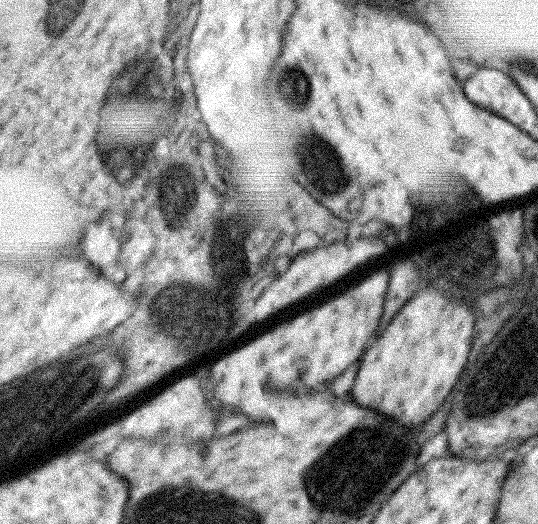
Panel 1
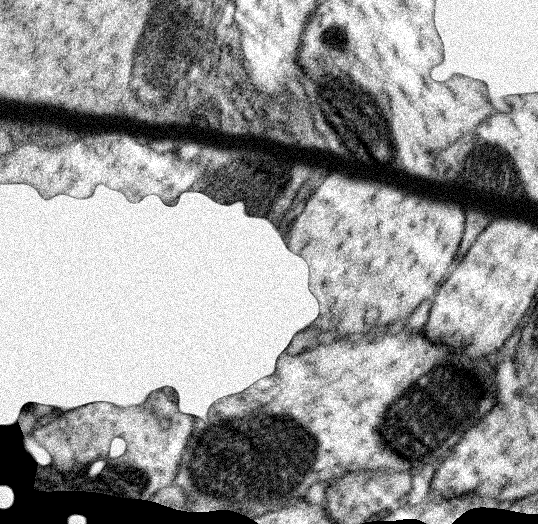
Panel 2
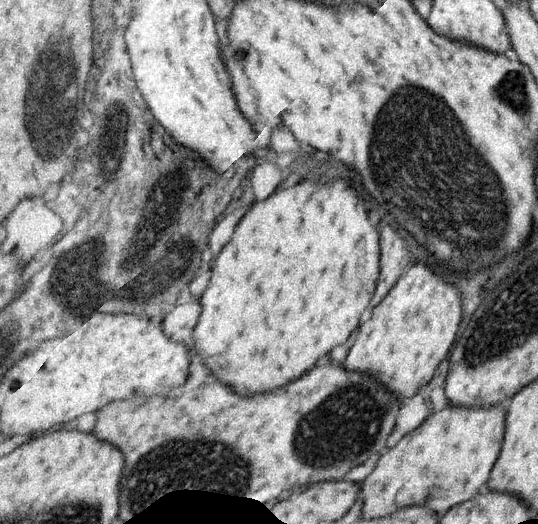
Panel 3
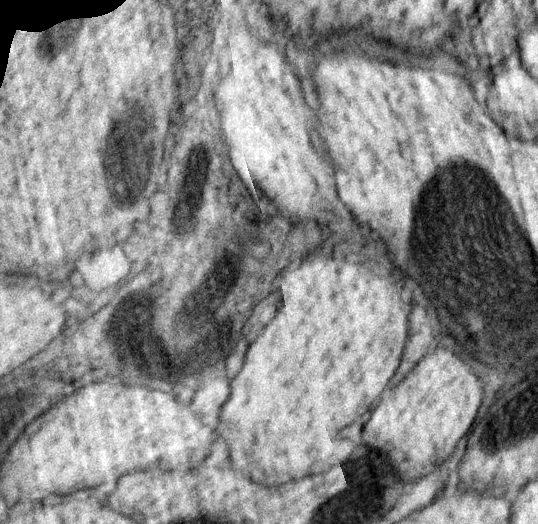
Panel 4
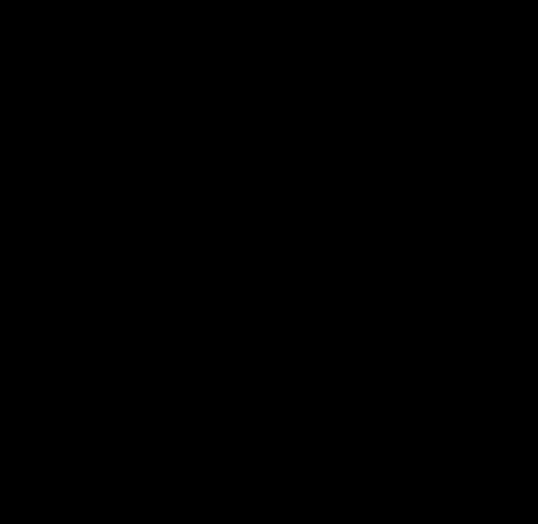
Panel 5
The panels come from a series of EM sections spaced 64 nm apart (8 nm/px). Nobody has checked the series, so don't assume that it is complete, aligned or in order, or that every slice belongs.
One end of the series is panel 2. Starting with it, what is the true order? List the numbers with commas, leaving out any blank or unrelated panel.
2, 1, 3, 4

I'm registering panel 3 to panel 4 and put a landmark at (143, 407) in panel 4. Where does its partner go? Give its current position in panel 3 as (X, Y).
(111, 342)

